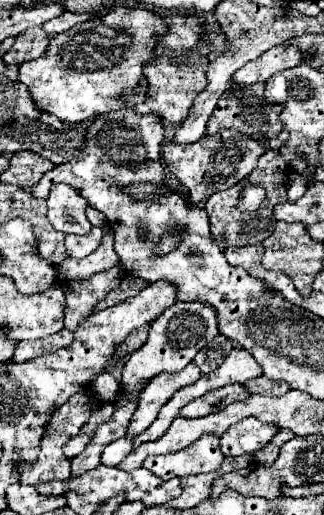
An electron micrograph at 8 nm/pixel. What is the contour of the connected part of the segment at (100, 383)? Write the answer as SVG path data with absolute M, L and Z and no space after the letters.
M102 372L100 376L96 376L96 380L92 380L92 390L100 400L114 402L120 392L120 384L110 372Z

